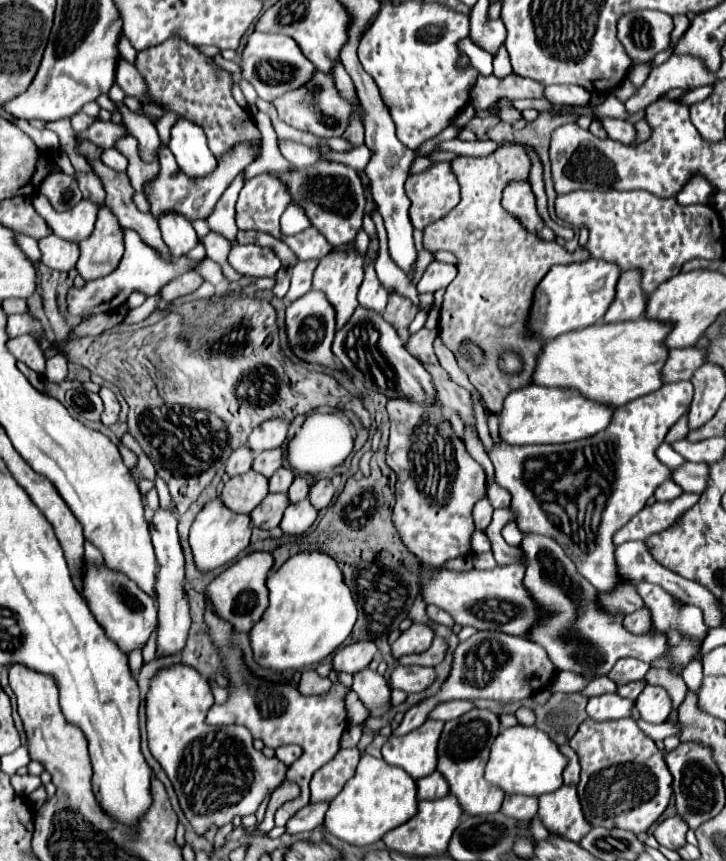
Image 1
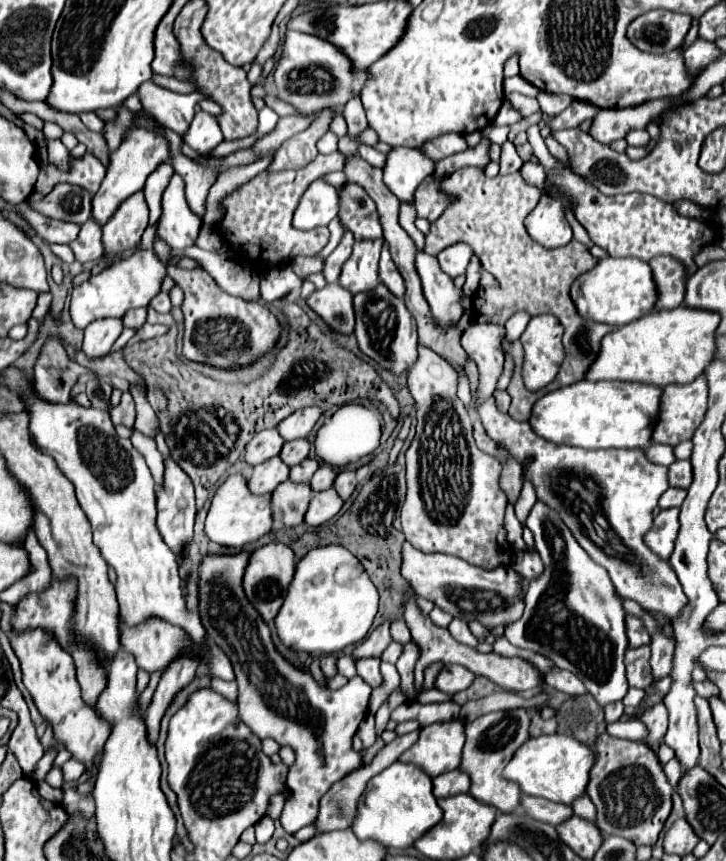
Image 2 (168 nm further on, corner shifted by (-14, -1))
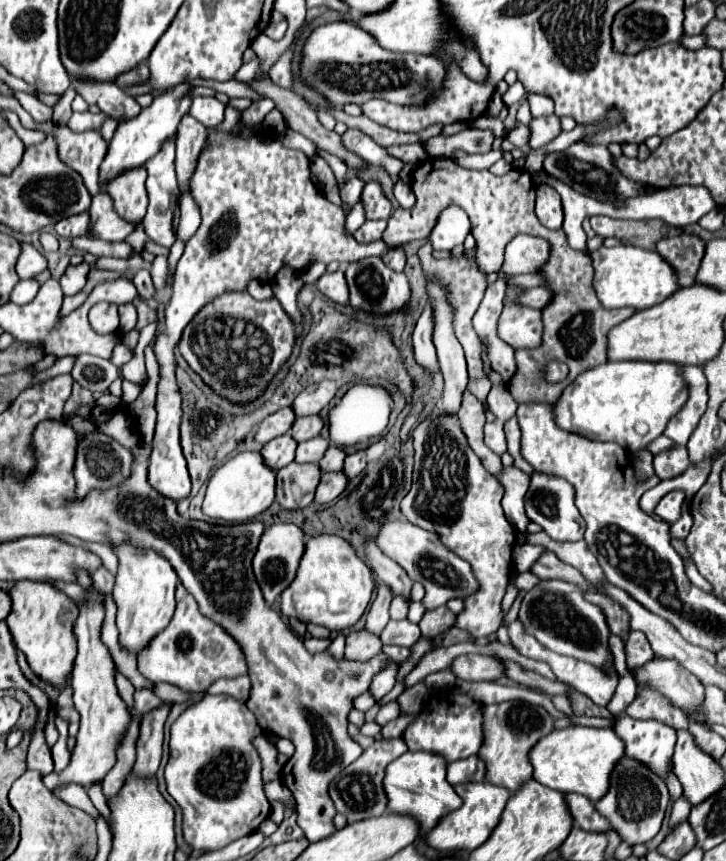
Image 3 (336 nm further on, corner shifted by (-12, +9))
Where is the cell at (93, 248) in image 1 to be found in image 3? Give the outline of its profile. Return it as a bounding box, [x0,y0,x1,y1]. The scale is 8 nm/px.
[106,169,148,223]

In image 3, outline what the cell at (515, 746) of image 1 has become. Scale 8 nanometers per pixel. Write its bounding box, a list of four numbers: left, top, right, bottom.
[528,727,624,801]

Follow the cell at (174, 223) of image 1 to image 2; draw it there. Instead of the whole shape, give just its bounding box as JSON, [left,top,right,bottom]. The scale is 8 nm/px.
[156,173,200,249]

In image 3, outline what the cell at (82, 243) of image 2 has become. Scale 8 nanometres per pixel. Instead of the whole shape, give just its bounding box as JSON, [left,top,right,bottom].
[90,193,136,241]

